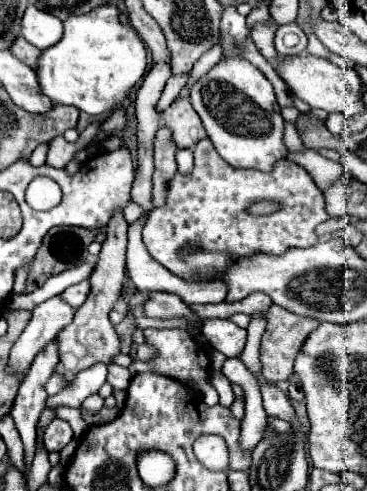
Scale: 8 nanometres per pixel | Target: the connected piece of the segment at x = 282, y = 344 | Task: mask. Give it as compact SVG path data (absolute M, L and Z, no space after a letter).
M273 304L267 312L267 330L261 340L261 364L263 364L263 378L269 384L277 384L281 380L289 380L293 374L293 360L299 352L299 346L305 342L307 334L319 326L317 318L307 318L289 312L287 308L281 308Z

